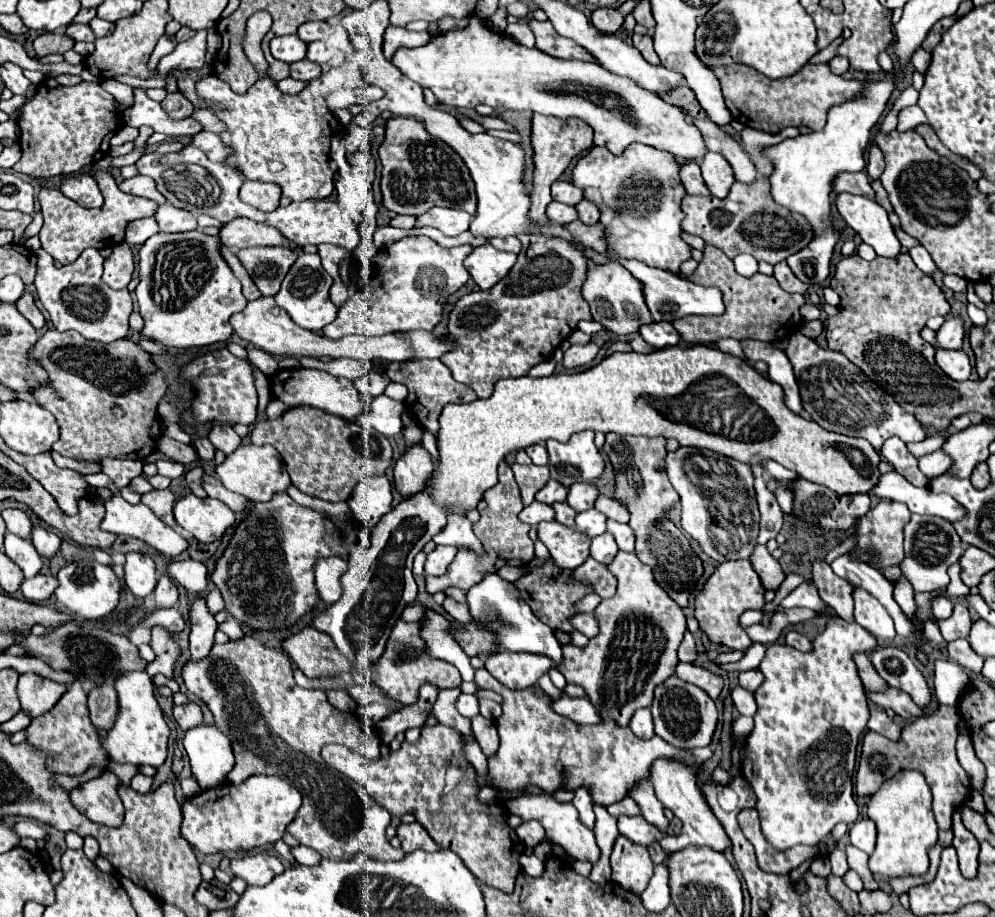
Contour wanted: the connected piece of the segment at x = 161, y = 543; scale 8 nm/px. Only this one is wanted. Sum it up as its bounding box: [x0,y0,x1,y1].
[101,497,189,559]

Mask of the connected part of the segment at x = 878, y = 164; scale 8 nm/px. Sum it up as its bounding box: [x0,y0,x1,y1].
[867,139,885,179]

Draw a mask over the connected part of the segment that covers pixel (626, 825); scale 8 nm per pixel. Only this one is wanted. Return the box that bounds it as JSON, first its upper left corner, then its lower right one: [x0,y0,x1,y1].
[619,815,667,845]

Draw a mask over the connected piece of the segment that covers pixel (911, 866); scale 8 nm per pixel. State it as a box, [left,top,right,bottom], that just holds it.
[867,771,937,877]

